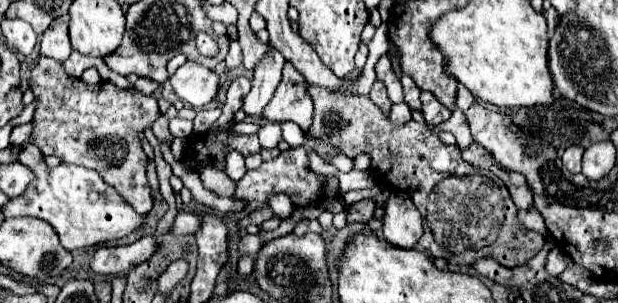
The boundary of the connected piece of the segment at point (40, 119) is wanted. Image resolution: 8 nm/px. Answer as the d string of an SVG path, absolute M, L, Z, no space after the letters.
M38 56L36 64L30 72L30 90L34 92L34 98L38 100L34 118L32 118L33 130L30 142L35 144L42 154L47 156L60 156L66 164L78 164L90 170L96 170L106 184L116 188L118 194L138 212L148 214L152 210L152 196L150 186L146 180L146 154L140 146L140 132L148 128L158 116L160 108L154 96L144 96L138 90L120 90L110 82L100 84L84 84L80 78L68 76L60 62L50 60L46 56Z

